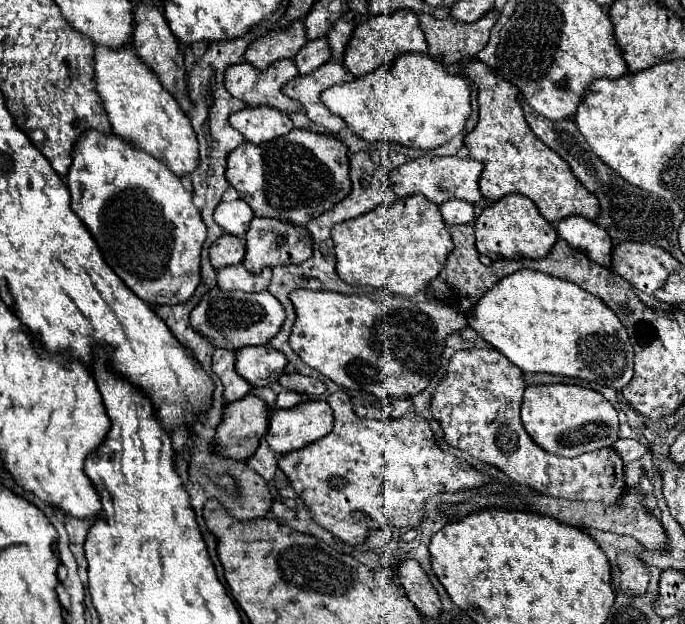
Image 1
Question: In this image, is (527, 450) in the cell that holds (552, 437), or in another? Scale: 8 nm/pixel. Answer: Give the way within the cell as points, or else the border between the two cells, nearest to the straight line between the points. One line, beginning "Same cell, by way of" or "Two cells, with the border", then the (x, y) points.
Two cells, with the border (525, 390), (523, 403), (521, 403), (520, 408), (520, 418), (529, 437), (543, 451), (551, 455), (574, 459), (579, 457), (579, 455), (606, 448)

